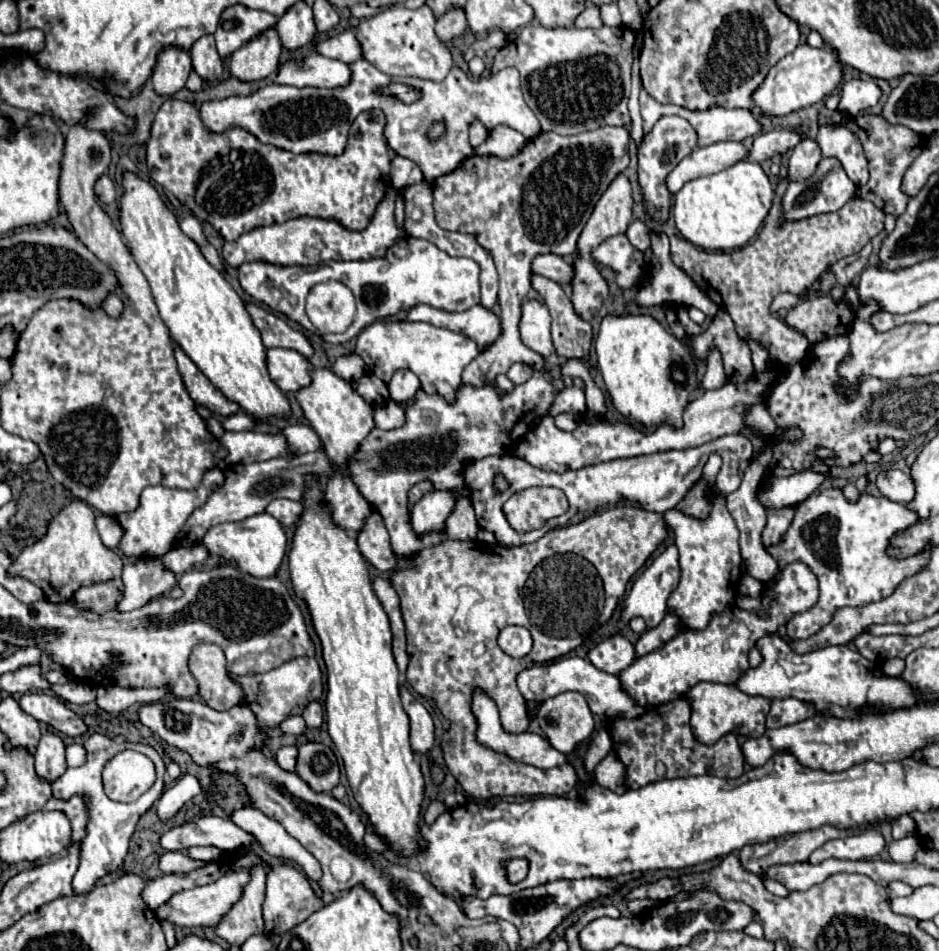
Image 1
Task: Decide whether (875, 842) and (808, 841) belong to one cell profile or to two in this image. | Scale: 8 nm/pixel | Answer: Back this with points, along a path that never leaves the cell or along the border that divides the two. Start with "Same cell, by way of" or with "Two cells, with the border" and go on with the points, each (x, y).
Two cells, with the border (808, 861), (809, 856), (817, 848), (825, 844), (825, 842), (842, 838), (846, 835), (852, 836), (853, 834), (867, 831), (869, 828)

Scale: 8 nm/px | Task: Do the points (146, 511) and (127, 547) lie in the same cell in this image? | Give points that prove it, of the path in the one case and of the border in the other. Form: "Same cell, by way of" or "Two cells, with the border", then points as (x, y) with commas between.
Same cell, by way of (134, 523)

